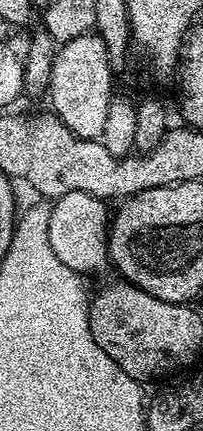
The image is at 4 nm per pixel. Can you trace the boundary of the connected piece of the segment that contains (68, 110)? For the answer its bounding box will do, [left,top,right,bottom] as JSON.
[47,32,115,139]

